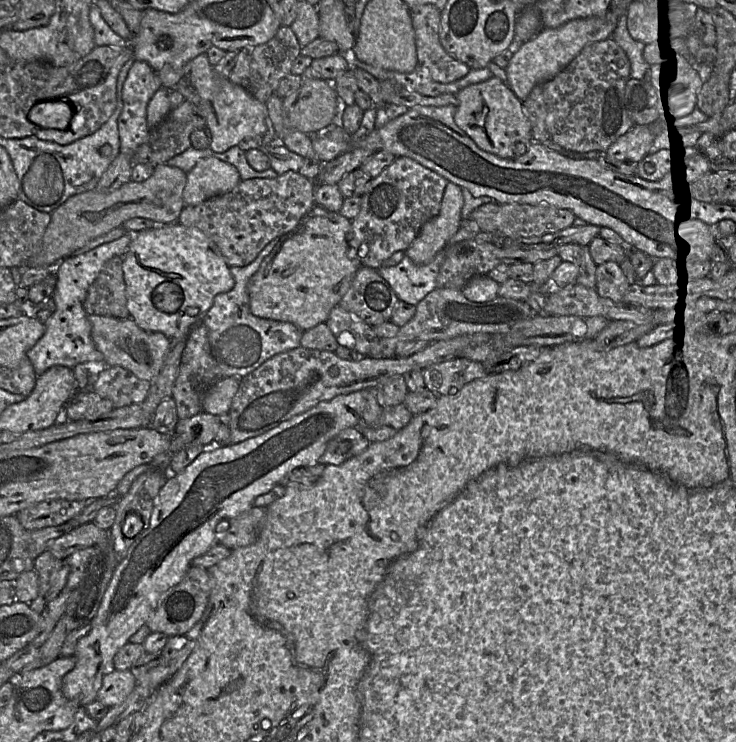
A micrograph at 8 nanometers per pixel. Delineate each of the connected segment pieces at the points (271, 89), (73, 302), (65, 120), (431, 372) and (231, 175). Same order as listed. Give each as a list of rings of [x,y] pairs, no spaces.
[[[281,26],[276,35],[268,42],[256,46],[246,46],[239,50],[228,79],[265,104],[276,92],[280,80],[291,74],[291,67],[300,55],[300,50],[300,43],[290,26]]]
[[[124,234],[121,237],[101,244],[85,253],[65,258],[55,267],[57,277],[53,299],[56,311],[46,321],[44,335],[28,352],[35,373],[40,376],[55,365],[74,369],[81,363],[93,363],[97,368],[104,364],[103,354],[95,347],[91,337],[92,326],[84,309],[84,301],[91,284],[95,281],[105,263],[114,256],[123,256],[134,234]]]
[[[43,102],[32,107],[28,119],[41,128],[65,130],[72,116],[73,111],[65,102]]]
[[[456,358],[434,364],[422,370],[422,374],[426,389],[439,398],[448,395],[451,391],[460,390],[488,373],[482,363]]]
[[[211,155],[204,157],[187,173],[184,205],[198,205],[209,198],[230,192],[240,181],[238,170],[233,165]]]

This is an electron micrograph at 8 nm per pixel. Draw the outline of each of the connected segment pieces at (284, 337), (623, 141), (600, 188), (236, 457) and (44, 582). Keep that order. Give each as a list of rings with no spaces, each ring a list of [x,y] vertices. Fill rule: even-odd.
[[[275,239],[268,243],[250,264],[229,267],[234,278],[233,288],[215,296],[212,306],[201,321],[208,330],[210,353],[220,369],[222,378],[241,379],[272,356],[300,346],[303,331],[294,324],[260,318],[250,311],[248,282],[277,242],[278,239]]]
[[[633,125],[613,142],[603,155],[607,161],[637,162],[649,154],[653,141],[654,132],[650,125]]]
[[[415,106],[410,108],[405,114],[393,119],[392,121],[388,122],[380,129],[374,129],[368,136],[364,139],[357,141],[356,143],[352,143],[351,136],[340,126],[339,121],[337,120],[335,124],[329,127],[327,130],[323,131],[322,133],[315,134],[311,137],[311,142],[313,145],[313,149],[317,154],[318,161],[322,164],[325,164],[329,161],[334,160],[335,158],[345,154],[351,150],[355,150],[358,148],[371,150],[374,152],[378,152],[380,150],[384,150],[387,152],[392,153],[395,157],[408,157],[419,164],[423,165],[424,167],[436,172],[440,176],[444,177],[448,182],[452,182],[461,188],[464,188],[469,191],[469,193],[477,197],[490,197],[492,201],[498,204],[511,204],[511,203],[518,203],[518,204],[532,204],[532,205],[550,205],[557,208],[562,208],[571,211],[576,217],[583,219],[586,224],[596,225],[598,227],[607,227],[615,231],[624,241],[624,244],[627,245],[629,248],[638,249],[645,254],[647,254],[652,259],[654,258],[674,258],[674,259],[681,259],[688,262],[696,262],[696,261],[704,261],[704,260],[714,260],[714,248],[715,248],[715,237],[714,237],[714,227],[717,226],[710,226],[704,223],[703,221],[694,219],[692,216],[687,216],[681,214],[675,208],[676,198],[678,196],[678,183],[676,179],[670,172],[667,172],[661,179],[655,181],[647,181],[645,179],[641,179],[636,176],[632,175],[624,175],[613,170],[607,169],[602,167],[596,160],[593,159],[580,159],[574,160],[562,156],[552,150],[544,148],[542,145],[535,143],[529,144],[528,149],[524,143],[518,143],[515,148],[515,157],[514,158],[500,158],[494,154],[486,152],[480,149],[475,142],[469,138],[461,129],[454,122],[454,115],[456,113],[456,107],[451,106],[444,106],[444,107],[422,107],[422,106]]]
[[[360,391],[352,392],[349,394],[344,395],[337,395],[331,400],[322,401],[315,405],[314,407],[310,408],[309,410],[298,414],[291,419],[281,422],[276,427],[270,429],[269,431],[253,437],[249,438],[245,441],[242,441],[237,444],[230,444],[226,446],[212,446],[210,448],[207,448],[205,451],[203,451],[191,464],[189,464],[182,472],[176,475],[170,475],[169,470],[167,471],[167,481],[163,485],[163,487],[160,489],[158,496],[156,498],[156,502],[154,504],[150,523],[148,528],[144,529],[134,540],[132,545],[129,547],[127,555],[122,559],[117,567],[114,570],[113,576],[111,578],[111,581],[105,591],[105,594],[103,596],[102,602],[100,604],[100,608],[98,610],[98,613],[96,617],[91,622],[91,630],[82,637],[77,646],[75,651],[75,657],[76,657],[76,664],[75,667],[68,672],[62,679],[62,692],[64,696],[72,701],[77,701],[80,706],[87,706],[89,703],[92,703],[93,701],[97,700],[98,691],[100,690],[102,683],[103,683],[103,677],[113,671],[114,664],[113,660],[120,648],[122,648],[126,643],[129,642],[130,637],[142,626],[146,623],[146,621],[149,619],[150,615],[154,612],[154,610],[158,607],[159,603],[165,596],[166,592],[183,579],[188,569],[191,567],[191,562],[194,558],[203,555],[206,553],[212,546],[219,543],[218,541],[218,534],[225,532],[228,524],[227,521],[231,519],[235,519],[241,514],[247,512],[253,507],[254,500],[257,496],[264,494],[268,491],[270,491],[275,485],[279,484],[283,477],[290,471],[292,471],[295,468],[298,467],[304,467],[304,466],[314,466],[318,464],[319,458],[322,456],[322,454],[325,452],[327,443],[335,437],[340,431],[346,429],[346,428],[356,428],[358,427],[362,421],[361,421],[361,414],[365,406],[365,400],[363,397],[363,394]]]
[[[46,549],[34,560],[34,570],[39,577],[39,591],[29,605],[36,613],[41,614],[65,588],[70,567],[65,560],[55,558]]]

